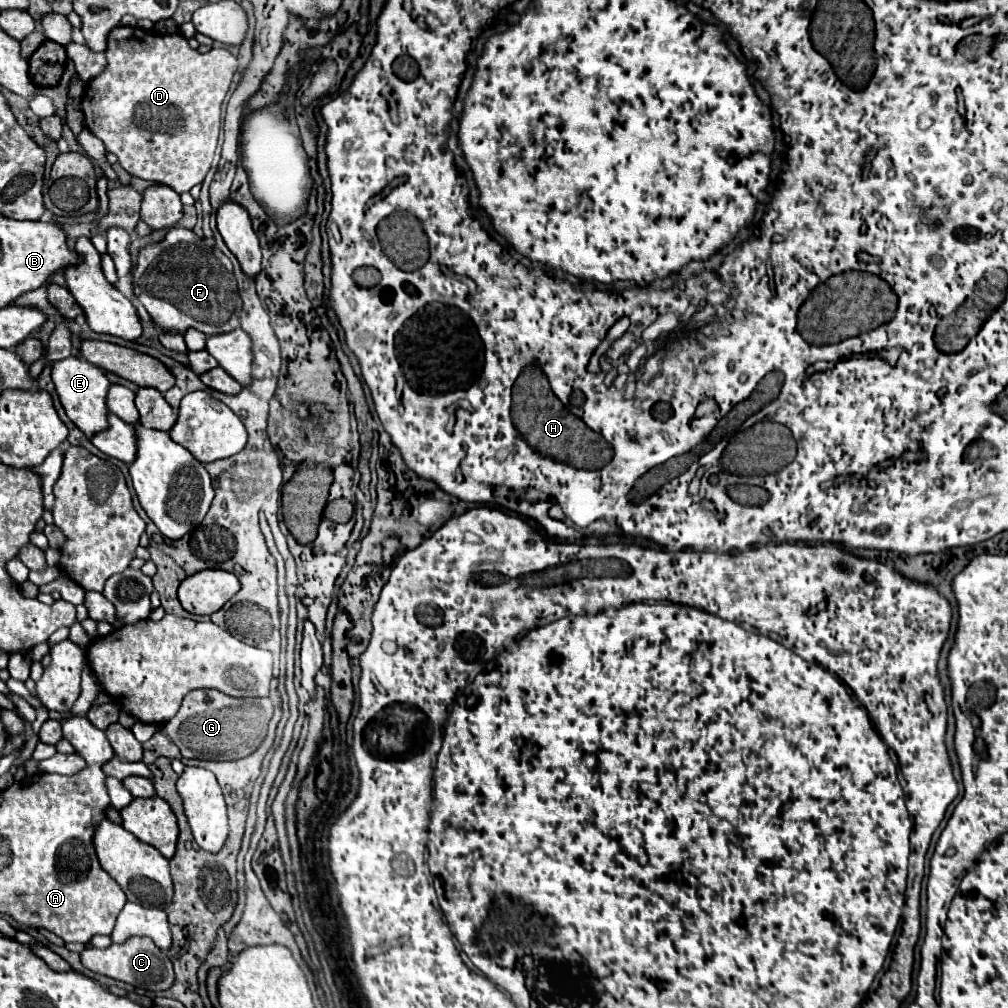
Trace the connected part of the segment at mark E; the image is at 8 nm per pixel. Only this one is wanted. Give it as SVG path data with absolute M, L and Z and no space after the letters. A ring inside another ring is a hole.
M68 356L64 360L56 360L52 362L52 382L56 386L56 392L60 396L60 402L68 414L68 418L90 438L92 434L100 432L102 428L108 428L106 424L106 392L110 388L108 378L104 376L104 372L100 368L96 368L94 364L76 358L76 356Z

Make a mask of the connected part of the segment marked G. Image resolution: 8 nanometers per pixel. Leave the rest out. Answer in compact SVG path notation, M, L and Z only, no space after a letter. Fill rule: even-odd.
M192 690L186 694L178 714L166 722L164 730L180 748L182 758L236 760L252 754L266 736L272 718L270 698L230 698L216 690Z

